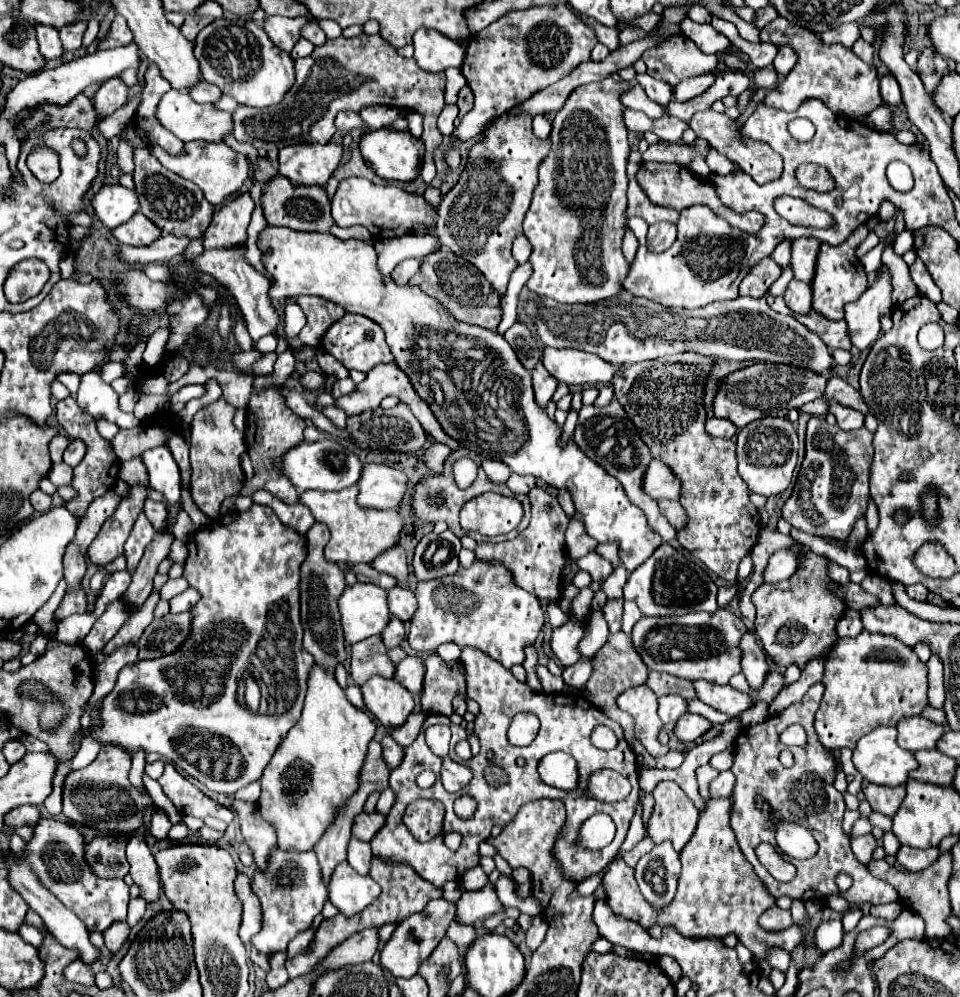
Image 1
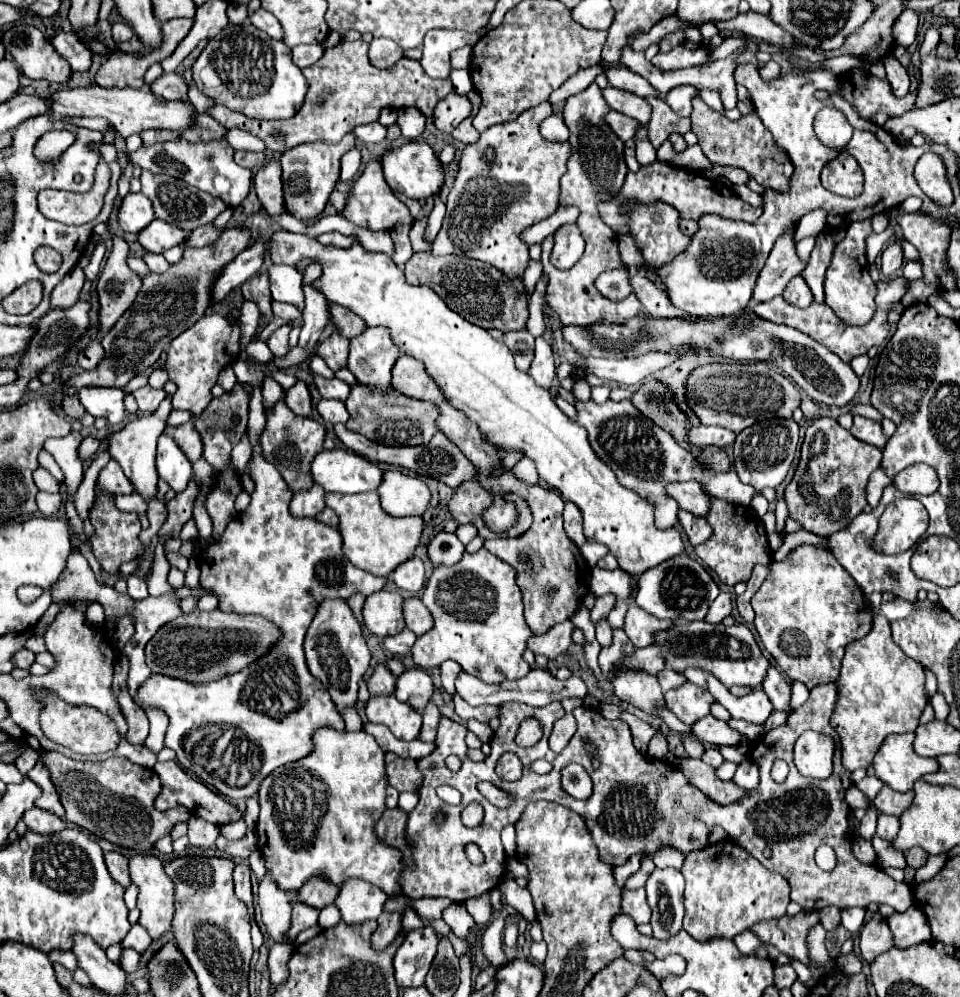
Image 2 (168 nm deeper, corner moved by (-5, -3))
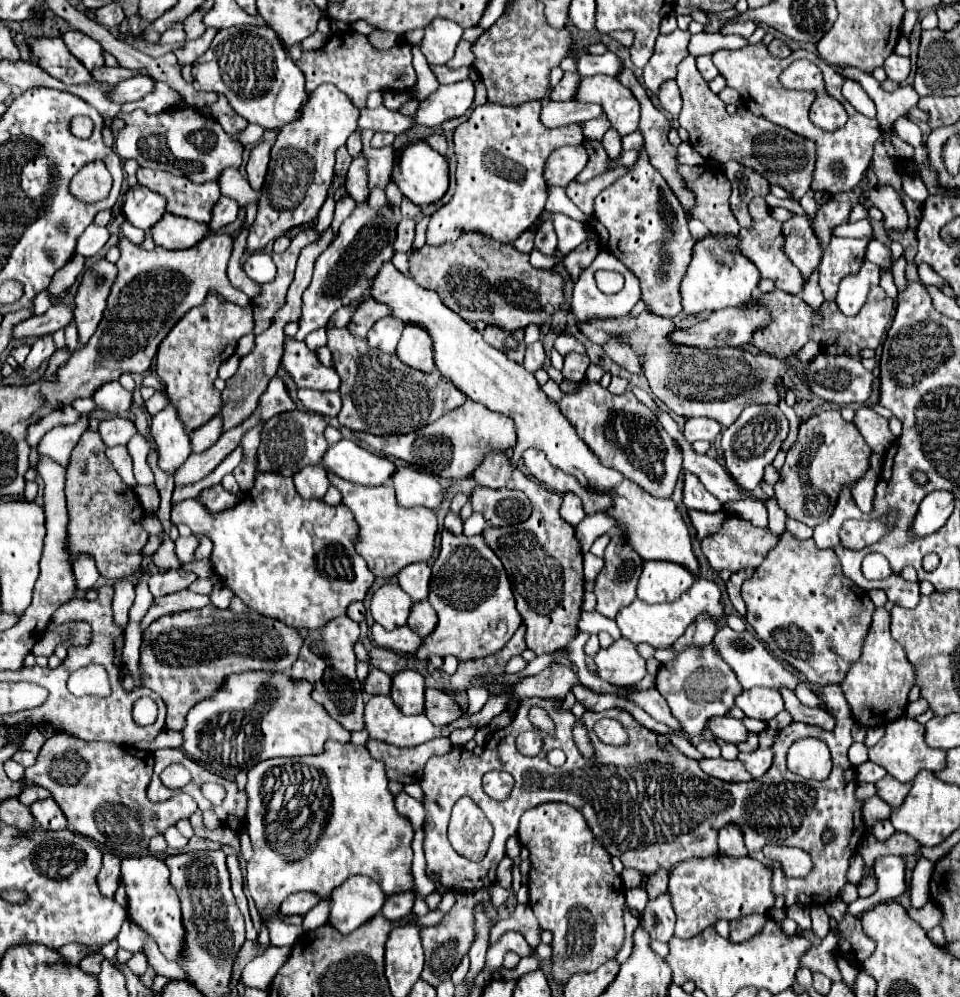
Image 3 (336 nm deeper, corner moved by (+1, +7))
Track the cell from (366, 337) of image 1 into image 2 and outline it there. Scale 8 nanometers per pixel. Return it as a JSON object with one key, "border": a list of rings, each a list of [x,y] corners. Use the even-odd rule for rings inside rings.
{"border":[[[370,327],[360,335],[360,339],[350,341],[348,369],[360,383],[388,391],[390,371],[398,357],[400,349],[394,345],[388,329]]]}

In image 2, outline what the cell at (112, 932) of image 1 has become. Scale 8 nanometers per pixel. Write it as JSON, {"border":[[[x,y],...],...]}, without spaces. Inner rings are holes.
{"border":[[[124,949],[124,951],[122,951],[120,967],[122,967],[126,973],[134,973],[134,971],[138,971],[138,961],[140,961],[140,955],[138,955],[134,949]]]}

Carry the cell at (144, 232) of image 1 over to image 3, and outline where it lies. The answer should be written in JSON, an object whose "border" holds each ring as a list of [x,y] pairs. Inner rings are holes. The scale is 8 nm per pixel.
{"border":[[[166,213],[150,233],[154,243],[164,249],[188,249],[208,233],[208,227],[198,221]]]}

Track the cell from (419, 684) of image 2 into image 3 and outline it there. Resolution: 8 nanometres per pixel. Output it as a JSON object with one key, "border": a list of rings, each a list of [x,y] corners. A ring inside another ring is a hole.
{"border":[[[402,669],[392,679],[390,697],[404,715],[424,711],[424,677],[416,669]]]}

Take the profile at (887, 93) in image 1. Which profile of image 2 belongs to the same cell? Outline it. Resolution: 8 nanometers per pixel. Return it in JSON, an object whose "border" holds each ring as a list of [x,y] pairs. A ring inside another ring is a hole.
{"border":[[[886,57],[884,59],[884,67],[886,67],[886,75],[888,75],[888,81],[892,85],[892,93],[898,95],[898,97],[904,97],[910,89],[910,77],[908,77],[908,71],[902,67],[902,63],[894,57]]]}

